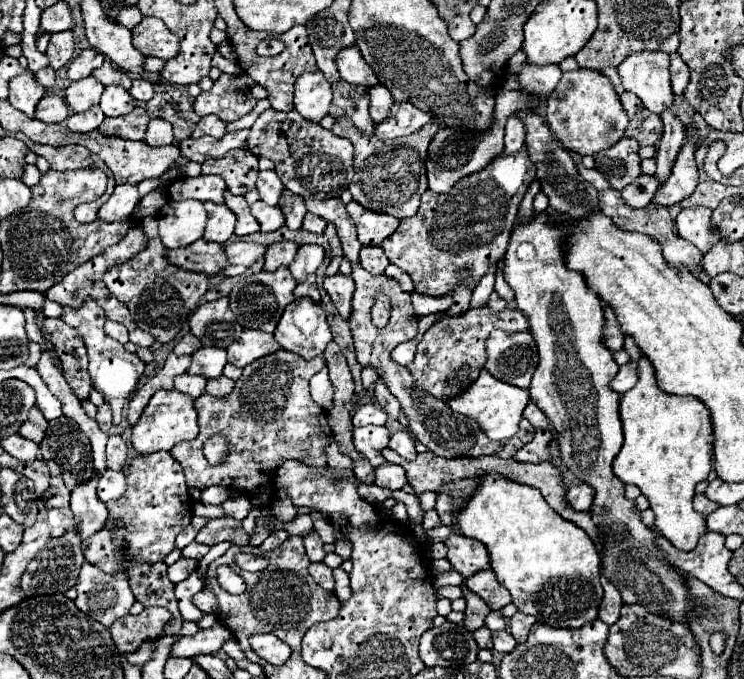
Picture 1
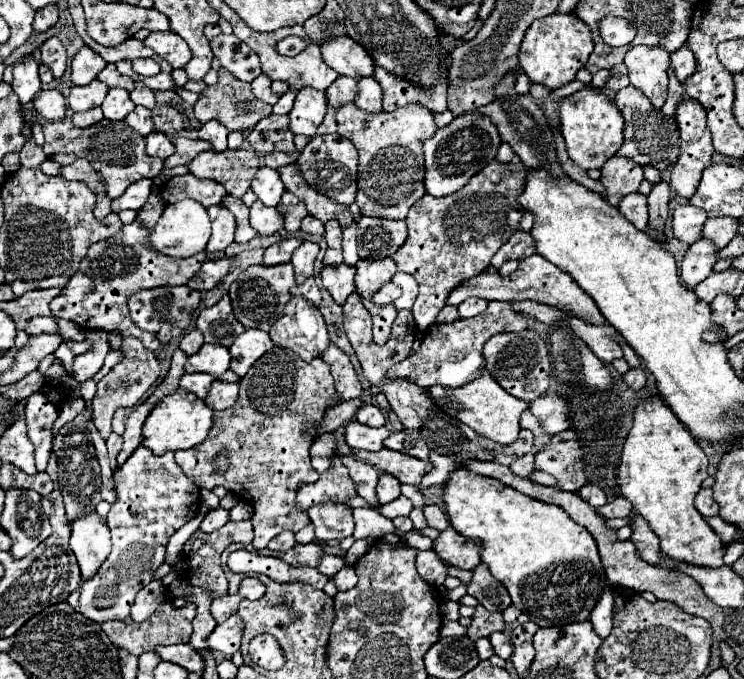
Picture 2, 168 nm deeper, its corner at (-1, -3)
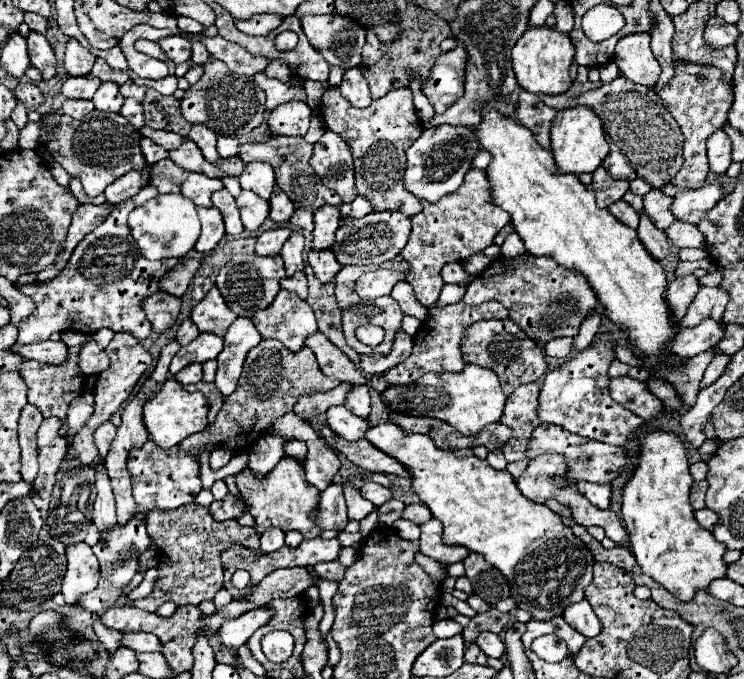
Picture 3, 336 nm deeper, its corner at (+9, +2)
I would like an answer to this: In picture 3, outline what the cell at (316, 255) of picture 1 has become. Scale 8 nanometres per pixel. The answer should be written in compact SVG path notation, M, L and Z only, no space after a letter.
M292 232L292 236L284 242L284 246L280 250L280 256L284 260L288 276L292 276L298 270L304 270L302 250L304 250L304 236L300 232Z

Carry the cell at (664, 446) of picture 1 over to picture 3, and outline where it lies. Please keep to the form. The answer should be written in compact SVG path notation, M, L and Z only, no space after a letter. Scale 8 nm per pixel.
M648 432L640 442L640 464L622 494L622 518L630 532L632 554L644 574L660 582L678 600L690 602L698 590L706 590L712 580L726 576L726 546L694 518L694 508L688 500L694 480L688 472L686 448L678 436L672 432Z

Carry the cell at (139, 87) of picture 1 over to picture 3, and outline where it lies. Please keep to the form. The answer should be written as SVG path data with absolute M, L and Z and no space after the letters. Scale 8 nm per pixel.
M128 80L126 84L120 86L120 94L122 94L124 98L134 98L134 100L138 100L138 102L144 100L144 92L146 92L146 88L134 84L132 80Z

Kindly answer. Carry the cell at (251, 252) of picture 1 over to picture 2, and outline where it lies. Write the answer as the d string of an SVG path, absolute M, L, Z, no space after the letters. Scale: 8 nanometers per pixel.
M232 257L206 261L202 265L202 269L196 273L196 277L192 277L192 281L188 281L188 287L196 289L196 291L210 291L210 289L214 289L230 273L232 263L234 263Z

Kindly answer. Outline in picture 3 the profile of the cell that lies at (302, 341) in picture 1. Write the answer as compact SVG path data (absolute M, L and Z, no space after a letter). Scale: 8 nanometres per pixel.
M280 290L266 310L258 310L252 318L262 338L276 338L288 350L300 350L310 332L316 332L312 308L298 294Z

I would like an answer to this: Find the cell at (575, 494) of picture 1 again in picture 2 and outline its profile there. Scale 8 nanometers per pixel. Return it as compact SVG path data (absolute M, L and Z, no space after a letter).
M590 483L590 485L584 485L580 491L578 491L578 495L590 505L590 507L600 507L600 505L604 505L606 503L606 499L604 499L604 491L602 491L602 487L598 487L598 485L594 485L594 483Z

